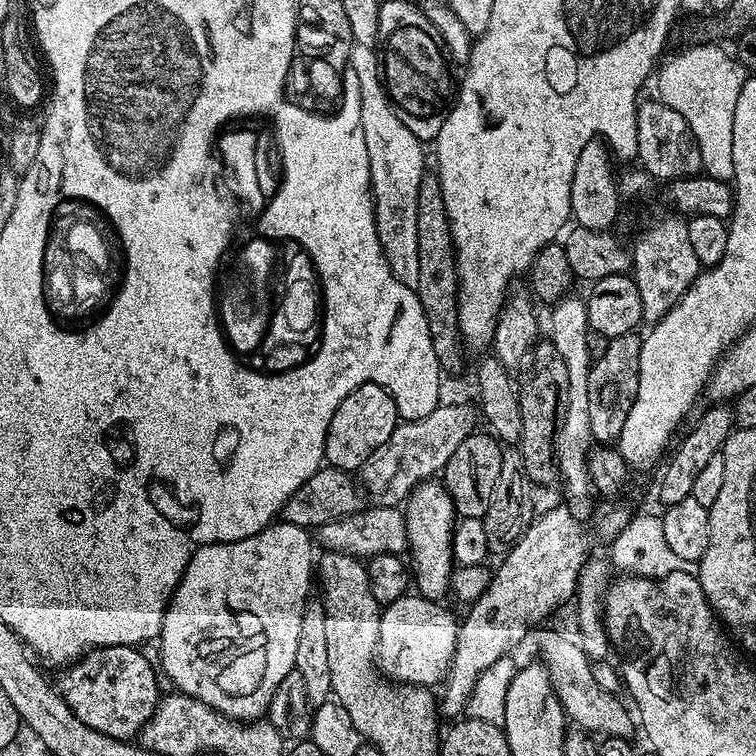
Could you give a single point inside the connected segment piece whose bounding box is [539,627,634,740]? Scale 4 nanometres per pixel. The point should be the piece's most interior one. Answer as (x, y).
(593, 709)

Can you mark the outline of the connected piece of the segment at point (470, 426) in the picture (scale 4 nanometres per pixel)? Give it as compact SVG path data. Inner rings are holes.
M441 402L426 418L397 423L394 434L366 458L358 470L358 483L363 495L373 505L400 508L420 484L431 481L435 474L443 473L446 462L466 438L477 431L478 412L468 404ZM477 420L477 424L476 424ZM372 499L372 500L371 500Z

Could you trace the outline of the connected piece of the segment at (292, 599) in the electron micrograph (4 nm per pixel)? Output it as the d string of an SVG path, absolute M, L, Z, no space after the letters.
M273 522L273 523L271 523L271 524L269 524L269 525L268 525L268 527L266 527L266 528L264 528L264 529L262 529L262 531L261 531L261 532L259 532L259 533L258 533L258 534L254 534L254 535L253 535L253 536L251 536L251 537L250 537L250 538L242 538L242 539L241 539L241 540L239 540L239 541L238 541L238 542L226 542L226 543L225 543L225 544L207 544L207 545L206 545L206 546L202 546L202 547L201 547L201 548L199 548L199 549L198 549L198 551L197 551L197 552L196 552L196 553L194 553L194 554L193 554L193 555L192 555L192 557L191 557L191 558L190 558L190 562L189 562L189 563L188 563L188 565L187 565L187 566L186 566L186 570L185 570L185 571L184 571L184 573L183 573L183 574L182 574L182 578L181 578L181 579L180 579L180 585L179 585L179 586L177 586L177 588L176 588L176 590L175 590L175 592L173 592L173 593L172 593L172 598L171 598L171 600L169 600L169 601L168 601L168 608L167 608L167 609L166 609L166 610L165 610L165 612L164 612L164 621L163 621L163 622L162 622L162 630L161 630L161 631L160 631L160 634L159 634L159 637L158 637L158 645L159 645L159 644L160 644L160 664L161 664L161 665L160 665L160 664L159 664L159 667L160 667L160 668L161 668L161 669L162 669L162 672L163 672L163 668L162 668L162 667L164 667L164 672L165 672L165 674L166 674L166 675L168 675L168 676L169 676L169 678L170 678L170 679L172 679L172 680L173 680L173 682L174 682L174 683L176 683L176 684L177 684L177 686L178 686L178 687L180 687L180 688L177 688L177 689L179 689L179 691L180 691L180 692L181 692L181 693L183 693L183 695L185 695L185 696L193 696L193 697L194 697L194 698L198 698L198 699L199 699L199 700L201 700L201 701L202 701L202 702L206 702L206 706L210 706L210 707L211 707L211 708L214 708L214 709L216 709L216 711L218 711L218 712L221 712L221 713L222 713L222 715L223 715L223 716L229 716L229 718L230 718L230 719L232 719L232 720L235 720L235 721L237 721L237 722L256 722L256 721L259 721L259 720L260 720L260 719L261 719L261 717L263 717L263 716L264 716L264 715L265 715L265 713L267 713L267 711L268 711L268 707L269 707L269 706L270 706L270 698L274 698L274 690L278 690L278 686L279 686L279 685L280 685L280 684L282 684L282 683L283 683L283 682L284 682L284 679L285 679L285 678L286 678L286 674L290 674L290 673L291 673L291 672L292 672L292 671L294 671L294 669L295 669L295 666L296 666L296 663L295 663L295 662L294 662L294 654L295 654L295 652L297 652L297 650L298 650L298 634L302 634L302 614L303 614L303 613L304 613L304 606L305 606L305 603L306 603L306 601L307 601L307 600L308 600L308 599L309 599L309 596L310 596L310 593L308 593L308 591L310 591L310 590L311 590L311 588L314 588L314 556L313 556L313 560L312 560L312 548L313 548L313 549L314 549L314 540L313 540L313 537L312 537L312 536L311 536L311 535L310 535L310 532L309 532L309 529L307 529L307 528L299 528L299 527L298 527L298 526L294 526L294 525L293 525L293 524L286 524L286 523L283 523L283 522Z

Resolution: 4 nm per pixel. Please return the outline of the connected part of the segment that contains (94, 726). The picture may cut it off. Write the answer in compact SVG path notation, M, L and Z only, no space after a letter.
M108 646L106 648L93 648L87 656L76 661L75 664L65 667L64 672L60 676L60 684L58 683L58 691L60 696L66 702L66 706L70 706L70 710L74 710L74 714L78 718L82 718L82 722L86 726L90 726L90 730L98 730L98 734L106 734L110 738L115 740L127 740L129 742L135 741L139 737L140 731L146 726L146 722L152 720L152 715L154 710L159 706L162 699L162 691L160 692L160 684L156 681L156 672L157 669L154 667L152 669L152 664L143 656L141 649L136 646Z

